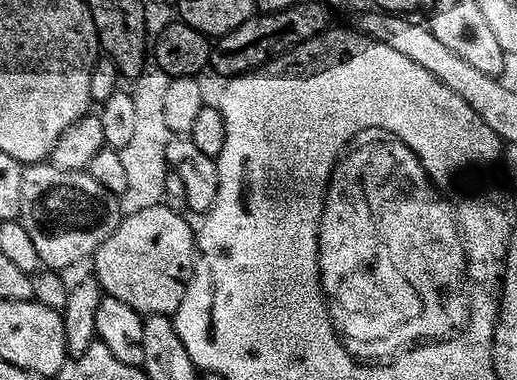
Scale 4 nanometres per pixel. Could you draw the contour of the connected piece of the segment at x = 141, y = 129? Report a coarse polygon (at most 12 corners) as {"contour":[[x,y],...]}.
{"contour":[[152,65],[135,78],[135,134],[120,151],[123,214],[159,205],[171,77]]}

